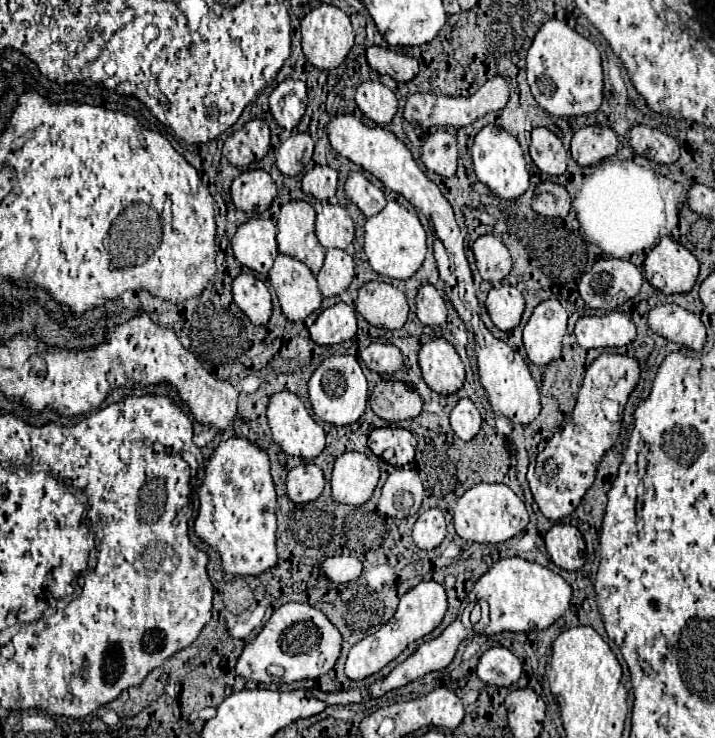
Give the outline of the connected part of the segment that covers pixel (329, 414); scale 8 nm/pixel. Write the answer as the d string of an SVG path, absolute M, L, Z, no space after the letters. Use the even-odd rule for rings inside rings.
M331 356L309 378L309 402L315 416L323 422L345 426L355 424L367 406L367 380L355 356Z

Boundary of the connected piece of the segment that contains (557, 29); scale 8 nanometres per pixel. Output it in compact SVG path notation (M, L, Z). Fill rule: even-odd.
M547 20L539 32L533 38L531 48L527 50L527 82L531 86L531 92L541 108L545 108L549 114L555 116L583 116L599 110L603 100L603 70L601 70L601 54L595 48L593 42L579 36L575 30L571 30L561 20Z

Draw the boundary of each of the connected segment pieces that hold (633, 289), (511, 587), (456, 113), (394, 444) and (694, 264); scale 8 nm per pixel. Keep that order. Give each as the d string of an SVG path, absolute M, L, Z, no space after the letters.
M601 258L579 282L579 294L587 308L615 310L641 290L643 274L629 260Z
M503 558L489 566L489 572L483 574L471 594L483 594L491 606L491 622L485 628L485 634L497 632L529 632L549 628L557 618L565 614L571 600L571 586L553 570L527 562L523 558Z
M493 76L489 78L475 94L467 96L467 98L449 98L449 96L435 96L429 92L423 94L411 94L405 102L403 108L403 118L411 124L419 124L421 128L431 128L431 126L469 126L473 124L477 118L485 116L487 112L493 110L501 110L509 100L509 84L501 78L501 76Z
M375 428L369 434L369 448L375 456L381 456L387 448L393 448L395 454L389 460L389 464L403 466L403 464L409 464L413 460L417 440L405 428Z
M663 236L659 244L645 256L645 272L651 278L655 272L665 280L665 294L691 292L699 274L697 258L679 242Z

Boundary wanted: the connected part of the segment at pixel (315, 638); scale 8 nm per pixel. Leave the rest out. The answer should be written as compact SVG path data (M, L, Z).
M283 604L273 612L269 622L257 634L253 642L249 642L237 658L235 672L245 680L255 680L263 684L275 682L267 668L277 664L283 668L283 682L319 678L327 674L337 662L341 652L341 634L339 630L325 618L325 614L311 604Z

